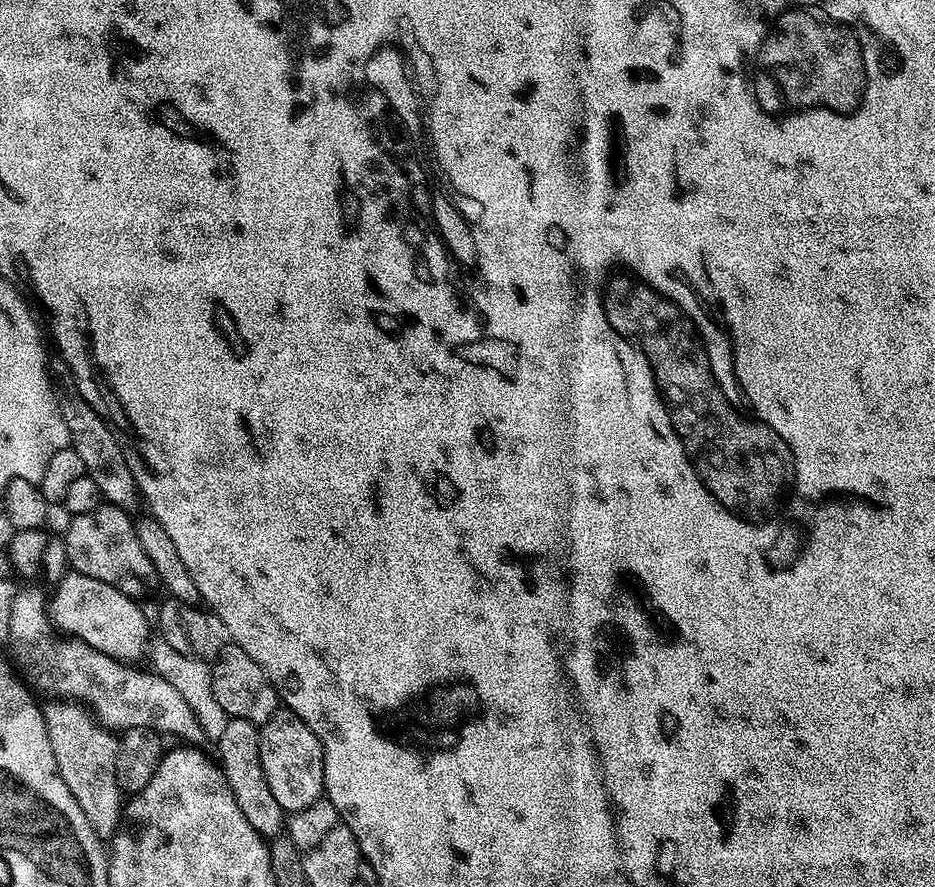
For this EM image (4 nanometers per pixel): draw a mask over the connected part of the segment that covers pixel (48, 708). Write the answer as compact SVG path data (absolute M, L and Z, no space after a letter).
M56 698L45 703L42 711L62 782L70 786L70 794L82 806L82 814L86 814L86 822L90 822L96 835L115 836L122 819L122 789L116 781L117 737L82 704Z

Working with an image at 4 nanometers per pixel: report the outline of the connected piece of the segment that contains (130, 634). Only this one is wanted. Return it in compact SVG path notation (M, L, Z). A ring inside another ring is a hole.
M71 570L54 585L53 592L56 593L53 596L51 593L48 615L57 633L83 640L94 650L116 660L140 662L143 656L145 659L150 644L147 640L148 620L133 597L114 590L114 586L106 586L106 582L98 582L98 578Z

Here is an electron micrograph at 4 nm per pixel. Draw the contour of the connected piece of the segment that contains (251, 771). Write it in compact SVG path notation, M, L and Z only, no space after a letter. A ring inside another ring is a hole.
M230 718L226 722L226 728L222 730L220 739L215 741L214 748L220 751L220 770L234 794L234 802L238 802L238 810L246 814L246 822L250 822L257 834L265 838L281 835L286 824L286 813L278 806L278 802L274 802L270 786L266 786L266 774L260 761L259 727L246 718Z

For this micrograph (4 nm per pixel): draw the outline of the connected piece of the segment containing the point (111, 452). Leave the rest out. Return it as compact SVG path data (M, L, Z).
M62 386L56 388L58 410L62 410L62 422L66 422L68 443L82 458L82 466L87 476L94 478L101 497L115 508L132 510L136 500L138 504L138 489L134 474L130 474L130 466L120 449L120 442L115 432L109 428L101 413L96 412L84 400L83 394L76 387Z

